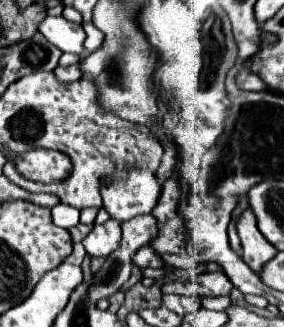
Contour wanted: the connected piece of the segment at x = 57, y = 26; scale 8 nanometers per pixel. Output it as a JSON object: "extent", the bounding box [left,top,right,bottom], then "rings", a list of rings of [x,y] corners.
{"extent":[39,16,85,58],"rings":[[[47,16],[41,22],[39,32],[51,44],[55,44],[61,52],[73,52],[79,58],[85,56],[85,48],[83,48],[85,32],[83,32],[81,24],[73,24],[73,22],[65,20],[63,16]]]}

